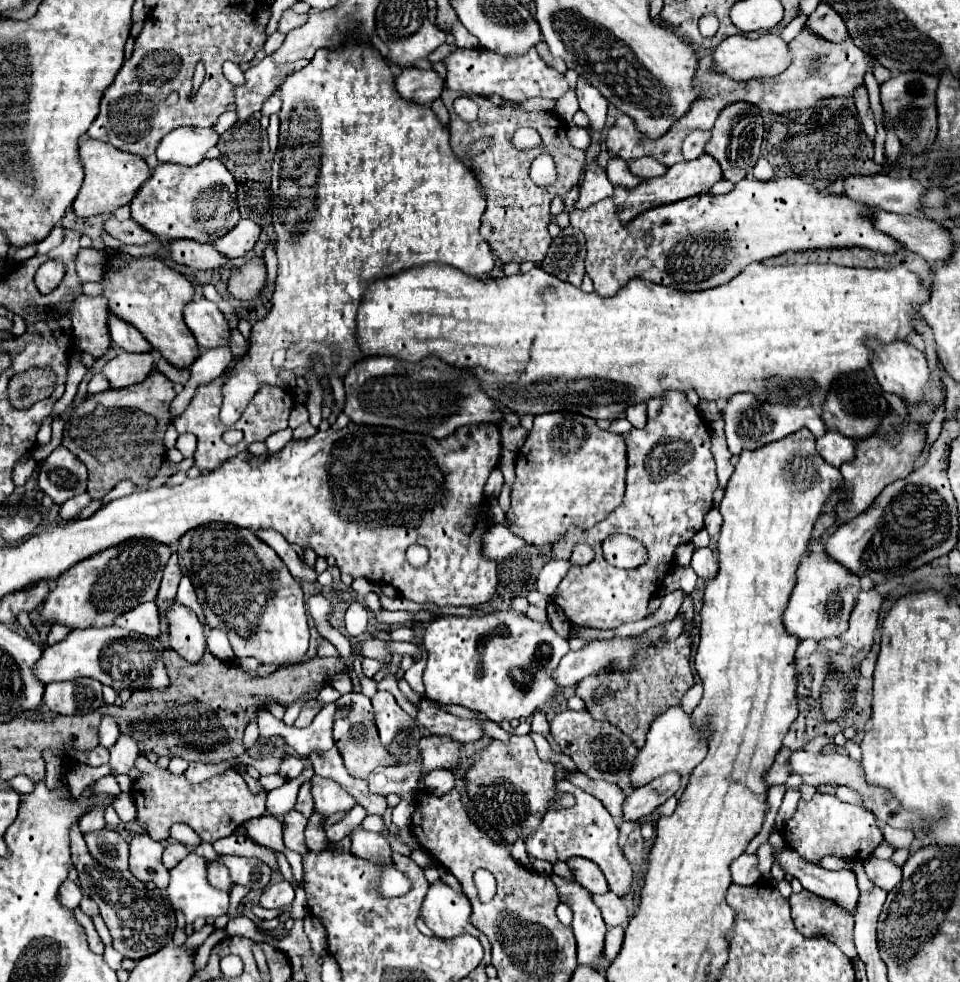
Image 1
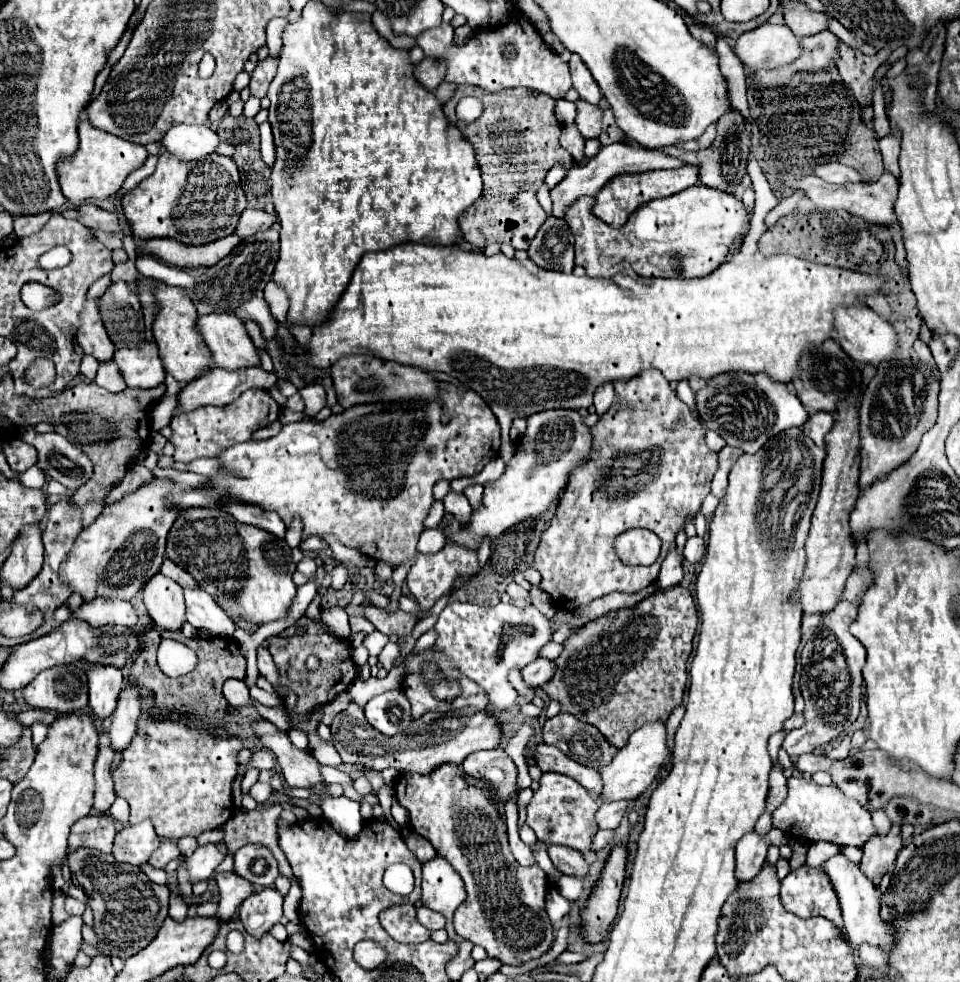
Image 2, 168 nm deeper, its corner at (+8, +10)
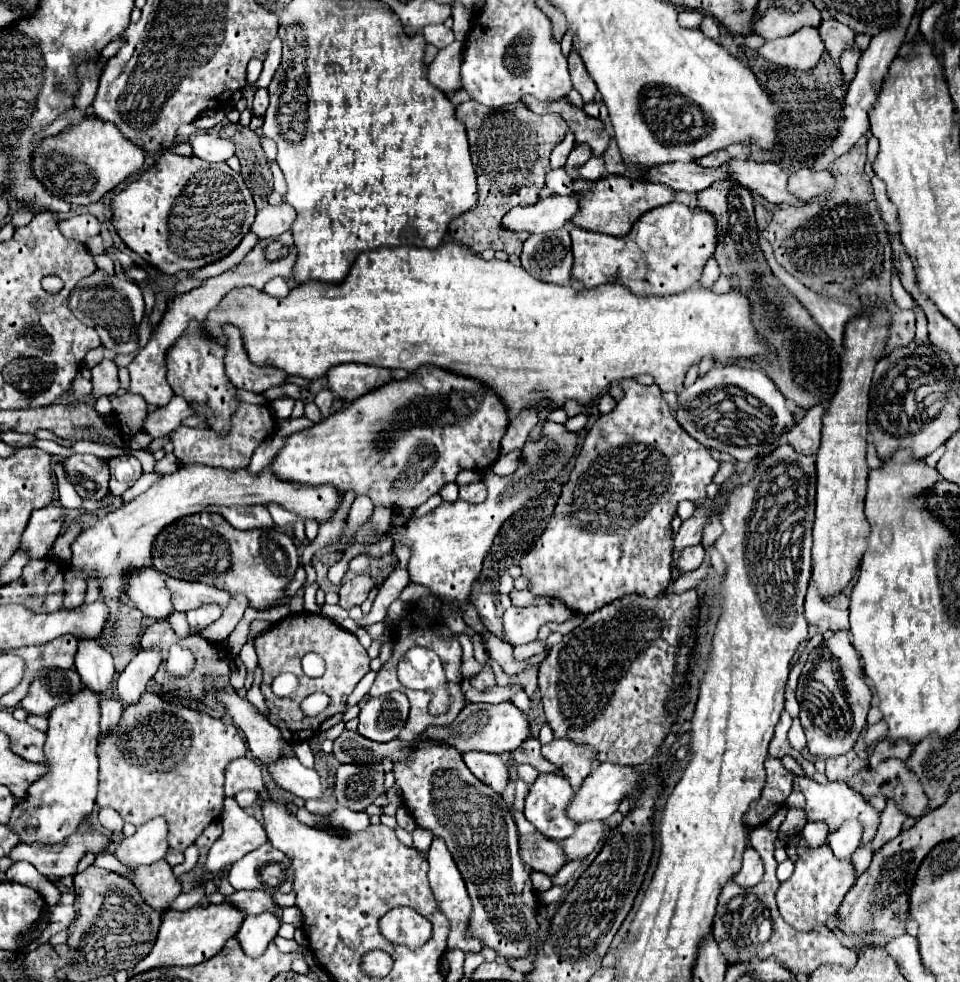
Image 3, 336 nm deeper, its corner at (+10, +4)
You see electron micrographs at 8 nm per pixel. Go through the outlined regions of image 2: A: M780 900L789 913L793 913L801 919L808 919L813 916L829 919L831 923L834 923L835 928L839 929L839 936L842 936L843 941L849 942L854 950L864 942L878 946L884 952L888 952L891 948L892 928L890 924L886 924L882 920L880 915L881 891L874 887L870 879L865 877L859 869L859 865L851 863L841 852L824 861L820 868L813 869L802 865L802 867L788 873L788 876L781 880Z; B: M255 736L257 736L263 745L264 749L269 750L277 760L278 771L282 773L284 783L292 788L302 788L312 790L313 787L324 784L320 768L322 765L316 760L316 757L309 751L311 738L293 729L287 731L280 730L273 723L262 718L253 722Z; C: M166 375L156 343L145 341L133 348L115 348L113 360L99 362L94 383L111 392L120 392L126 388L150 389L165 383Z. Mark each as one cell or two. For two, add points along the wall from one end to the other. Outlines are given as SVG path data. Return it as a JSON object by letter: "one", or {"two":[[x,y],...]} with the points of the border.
{"A":{"two":[[818,868],[825,874],[834,891],[847,940]]},"B":{"two":[[287,732],[287,737],[295,746],[302,750],[308,750]]},"C":{"two":[[113,360],[121,374],[127,387]]}}

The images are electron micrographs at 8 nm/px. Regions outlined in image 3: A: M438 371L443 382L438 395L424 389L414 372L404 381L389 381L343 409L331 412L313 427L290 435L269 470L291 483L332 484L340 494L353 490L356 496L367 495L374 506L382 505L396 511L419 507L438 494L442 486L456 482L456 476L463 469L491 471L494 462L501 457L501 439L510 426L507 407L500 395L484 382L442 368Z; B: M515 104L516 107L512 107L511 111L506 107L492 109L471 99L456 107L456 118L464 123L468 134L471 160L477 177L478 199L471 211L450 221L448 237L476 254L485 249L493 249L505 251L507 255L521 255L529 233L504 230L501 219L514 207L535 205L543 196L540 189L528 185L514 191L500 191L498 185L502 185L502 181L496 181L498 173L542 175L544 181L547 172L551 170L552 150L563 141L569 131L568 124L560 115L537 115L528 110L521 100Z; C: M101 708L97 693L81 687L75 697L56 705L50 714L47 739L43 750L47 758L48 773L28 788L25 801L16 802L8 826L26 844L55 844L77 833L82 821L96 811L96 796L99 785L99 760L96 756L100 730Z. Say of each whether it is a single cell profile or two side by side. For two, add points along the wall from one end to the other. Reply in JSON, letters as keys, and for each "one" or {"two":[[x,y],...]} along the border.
{"A":"one","B":"one","C":"one"}

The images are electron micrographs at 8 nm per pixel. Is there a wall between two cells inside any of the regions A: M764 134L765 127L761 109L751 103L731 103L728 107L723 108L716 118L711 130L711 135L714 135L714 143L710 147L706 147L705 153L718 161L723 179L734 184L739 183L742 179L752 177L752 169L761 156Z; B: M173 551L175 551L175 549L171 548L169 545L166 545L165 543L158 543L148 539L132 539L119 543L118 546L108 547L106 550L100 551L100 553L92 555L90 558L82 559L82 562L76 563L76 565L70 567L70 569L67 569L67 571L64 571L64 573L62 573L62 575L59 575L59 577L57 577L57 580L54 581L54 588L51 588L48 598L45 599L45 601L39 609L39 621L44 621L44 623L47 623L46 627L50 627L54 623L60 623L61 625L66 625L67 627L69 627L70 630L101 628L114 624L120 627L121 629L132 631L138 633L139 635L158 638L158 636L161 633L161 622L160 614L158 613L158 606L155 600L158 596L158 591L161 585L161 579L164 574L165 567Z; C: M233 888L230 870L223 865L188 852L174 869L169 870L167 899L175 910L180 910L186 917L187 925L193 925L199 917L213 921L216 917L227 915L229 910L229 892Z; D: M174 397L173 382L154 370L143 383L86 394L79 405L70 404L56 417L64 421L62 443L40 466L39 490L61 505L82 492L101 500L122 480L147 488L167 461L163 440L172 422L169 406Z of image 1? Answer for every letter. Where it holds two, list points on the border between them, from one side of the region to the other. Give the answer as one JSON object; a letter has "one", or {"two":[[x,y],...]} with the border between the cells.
{"A":"one","B":{"two":[[154,601],[150,600],[136,605],[125,613],[120,614],[113,621],[114,623]]},"C":{"two":[[210,861],[206,865],[207,880],[216,888],[228,892]]},"D":{"two":[[61,444],[68,448],[86,467],[87,491]]}}

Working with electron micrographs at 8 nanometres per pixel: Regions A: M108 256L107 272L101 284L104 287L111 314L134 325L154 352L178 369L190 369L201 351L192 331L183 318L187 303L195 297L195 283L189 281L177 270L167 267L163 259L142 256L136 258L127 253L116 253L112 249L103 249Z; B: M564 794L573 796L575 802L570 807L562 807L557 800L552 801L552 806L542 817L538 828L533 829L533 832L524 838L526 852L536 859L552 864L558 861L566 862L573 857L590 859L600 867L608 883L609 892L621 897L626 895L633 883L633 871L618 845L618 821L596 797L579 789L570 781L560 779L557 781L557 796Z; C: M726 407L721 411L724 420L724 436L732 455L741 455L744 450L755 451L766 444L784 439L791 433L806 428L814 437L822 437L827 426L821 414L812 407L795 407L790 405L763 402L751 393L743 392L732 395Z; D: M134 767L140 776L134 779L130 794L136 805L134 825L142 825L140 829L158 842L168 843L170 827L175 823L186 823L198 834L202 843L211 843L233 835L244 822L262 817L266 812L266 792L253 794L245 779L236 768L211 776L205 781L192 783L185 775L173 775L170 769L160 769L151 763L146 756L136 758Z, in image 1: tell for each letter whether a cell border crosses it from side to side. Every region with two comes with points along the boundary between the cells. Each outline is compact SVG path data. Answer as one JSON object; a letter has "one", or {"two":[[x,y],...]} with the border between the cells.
{"A":"one","B":"one","C":"one","D":"one"}

